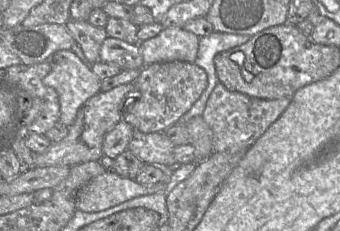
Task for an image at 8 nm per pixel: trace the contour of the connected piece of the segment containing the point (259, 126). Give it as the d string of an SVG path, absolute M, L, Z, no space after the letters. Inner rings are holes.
M220 82L215 86L202 113L213 132L214 153L247 150L286 110L292 97L261 99L228 90Z

